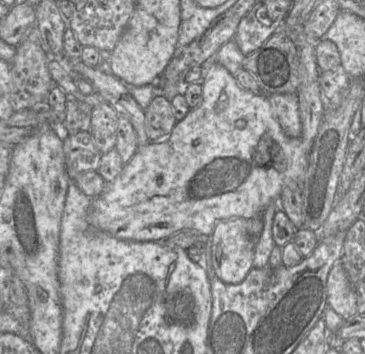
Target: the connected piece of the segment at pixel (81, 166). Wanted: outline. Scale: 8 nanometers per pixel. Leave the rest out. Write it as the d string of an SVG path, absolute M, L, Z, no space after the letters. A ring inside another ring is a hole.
M78 131L63 139L66 171L72 180L77 174L98 171L102 153L89 131Z

